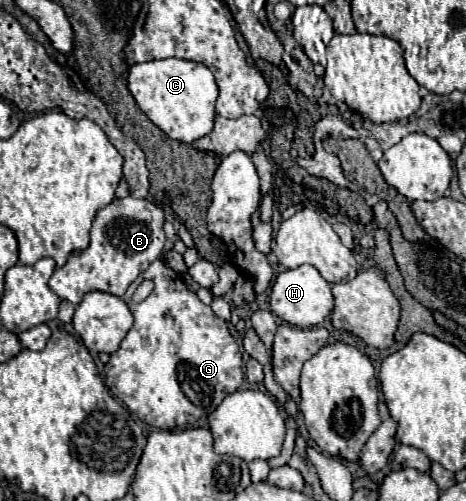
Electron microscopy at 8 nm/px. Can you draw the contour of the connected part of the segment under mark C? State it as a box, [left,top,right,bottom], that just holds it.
[128,58,218,144]

